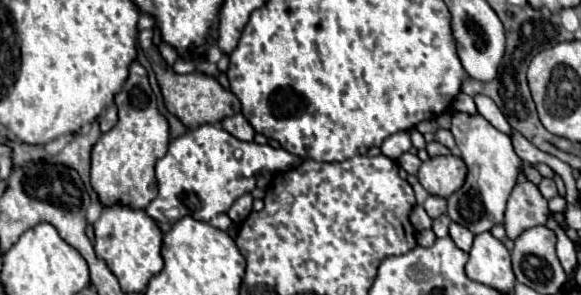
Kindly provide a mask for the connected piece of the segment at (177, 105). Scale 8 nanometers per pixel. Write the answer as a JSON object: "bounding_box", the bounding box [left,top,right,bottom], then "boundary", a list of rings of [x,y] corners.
{"bounding_box":[138,29,240,129],"boundary":[[[152,29],[140,31],[138,35],[138,45],[142,47],[144,55],[148,57],[148,61],[152,61],[152,69],[156,73],[156,81],[160,85],[166,109],[176,115],[188,129],[196,129],[204,123],[220,123],[224,117],[232,117],[236,113],[240,113],[240,101],[236,99],[236,95],[232,91],[226,91],[224,87],[220,87],[220,83],[214,77],[202,75],[202,73],[188,73],[188,75],[178,75],[174,73],[164,59],[160,57],[158,49],[152,43]]]}

